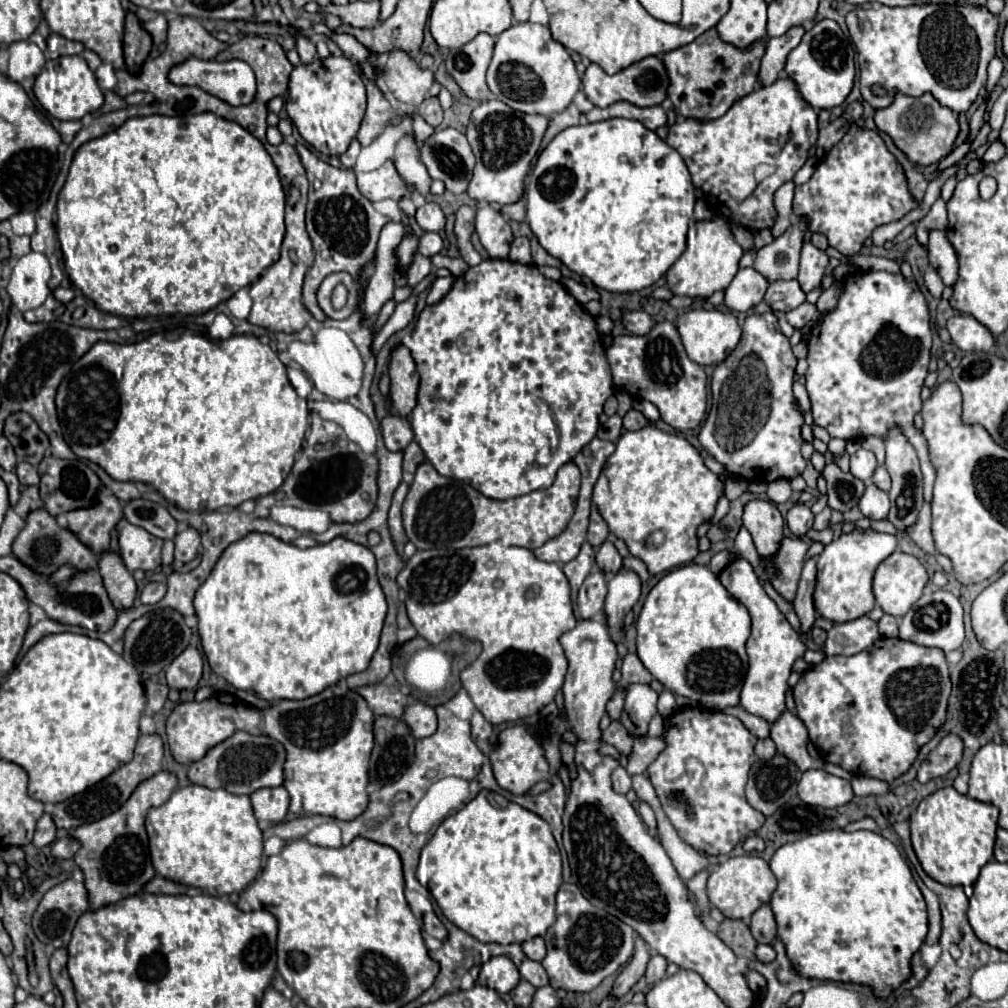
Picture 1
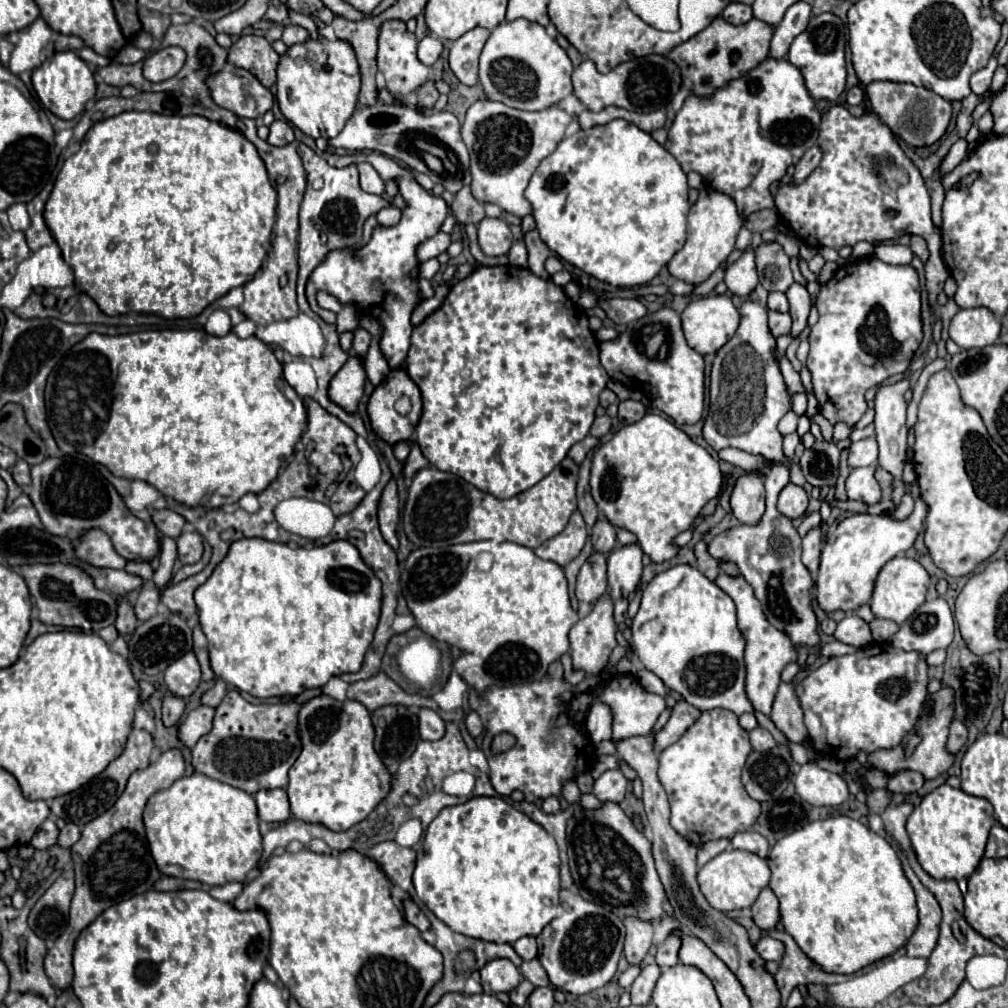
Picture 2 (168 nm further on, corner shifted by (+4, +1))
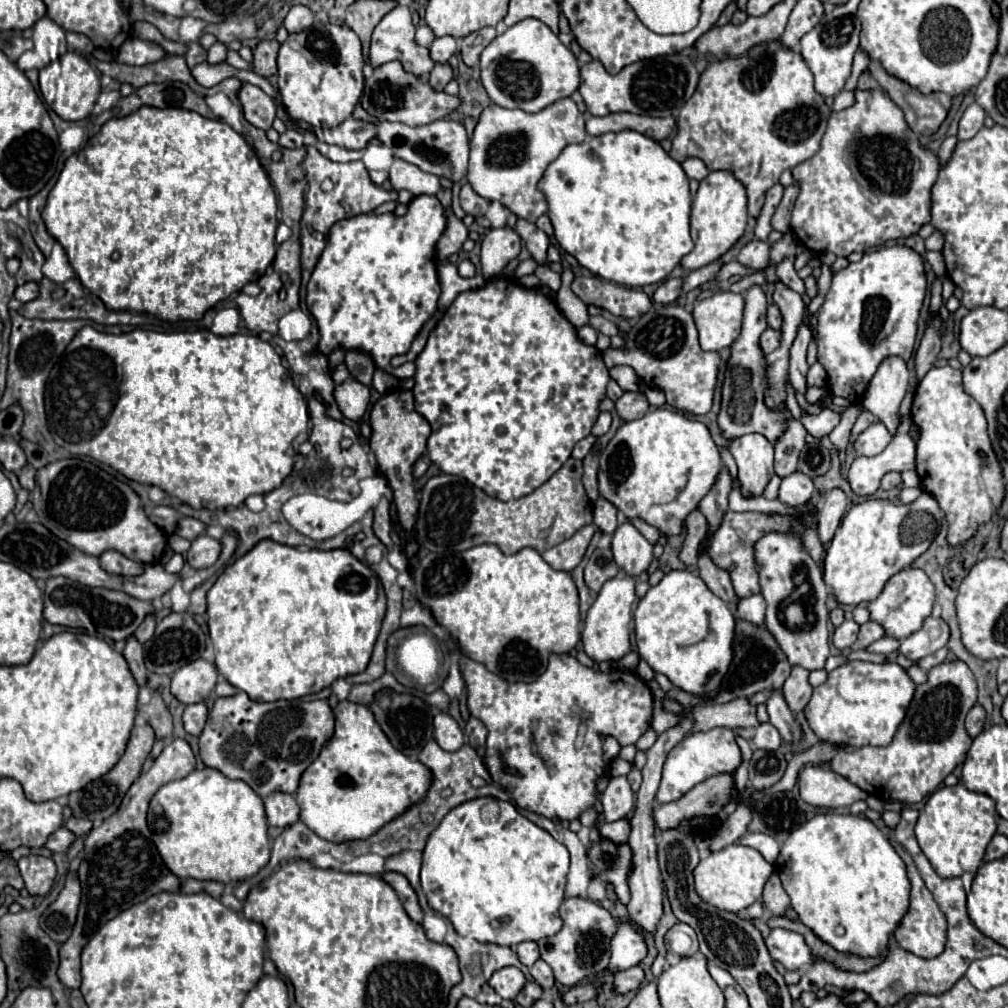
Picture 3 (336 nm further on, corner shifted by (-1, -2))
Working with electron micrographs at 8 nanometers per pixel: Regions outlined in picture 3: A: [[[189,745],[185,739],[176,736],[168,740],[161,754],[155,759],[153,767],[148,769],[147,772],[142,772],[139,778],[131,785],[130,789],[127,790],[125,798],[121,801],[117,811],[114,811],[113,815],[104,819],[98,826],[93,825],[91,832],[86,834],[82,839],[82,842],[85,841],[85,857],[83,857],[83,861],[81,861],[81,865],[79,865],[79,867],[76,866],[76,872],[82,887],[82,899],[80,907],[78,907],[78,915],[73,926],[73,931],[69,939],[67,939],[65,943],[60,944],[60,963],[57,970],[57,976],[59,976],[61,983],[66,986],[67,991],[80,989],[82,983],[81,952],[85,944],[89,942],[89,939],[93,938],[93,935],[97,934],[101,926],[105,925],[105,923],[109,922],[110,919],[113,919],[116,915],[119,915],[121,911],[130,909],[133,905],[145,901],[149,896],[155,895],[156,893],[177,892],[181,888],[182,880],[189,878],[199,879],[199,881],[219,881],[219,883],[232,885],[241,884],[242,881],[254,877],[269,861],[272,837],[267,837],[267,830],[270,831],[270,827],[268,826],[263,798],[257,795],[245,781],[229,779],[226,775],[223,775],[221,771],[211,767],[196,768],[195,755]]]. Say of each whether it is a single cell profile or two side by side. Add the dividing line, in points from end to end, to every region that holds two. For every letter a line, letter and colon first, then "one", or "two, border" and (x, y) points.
A: two, border (196, 768), (165, 783), (147, 805), (146, 822), (152, 842), (162, 861), (181, 880)

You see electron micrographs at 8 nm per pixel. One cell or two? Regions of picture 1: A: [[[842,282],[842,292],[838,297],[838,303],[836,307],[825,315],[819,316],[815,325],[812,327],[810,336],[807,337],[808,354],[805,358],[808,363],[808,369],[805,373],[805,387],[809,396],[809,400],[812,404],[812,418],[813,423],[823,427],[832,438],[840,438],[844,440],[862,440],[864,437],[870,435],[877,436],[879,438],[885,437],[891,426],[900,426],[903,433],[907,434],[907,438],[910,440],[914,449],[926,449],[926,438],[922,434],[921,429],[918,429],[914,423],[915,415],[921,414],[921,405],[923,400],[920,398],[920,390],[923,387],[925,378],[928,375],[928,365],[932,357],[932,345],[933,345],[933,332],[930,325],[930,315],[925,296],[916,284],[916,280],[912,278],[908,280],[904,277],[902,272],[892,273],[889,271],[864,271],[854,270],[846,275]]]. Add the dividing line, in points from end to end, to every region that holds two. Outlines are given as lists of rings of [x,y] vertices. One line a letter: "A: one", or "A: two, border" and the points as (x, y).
A: one

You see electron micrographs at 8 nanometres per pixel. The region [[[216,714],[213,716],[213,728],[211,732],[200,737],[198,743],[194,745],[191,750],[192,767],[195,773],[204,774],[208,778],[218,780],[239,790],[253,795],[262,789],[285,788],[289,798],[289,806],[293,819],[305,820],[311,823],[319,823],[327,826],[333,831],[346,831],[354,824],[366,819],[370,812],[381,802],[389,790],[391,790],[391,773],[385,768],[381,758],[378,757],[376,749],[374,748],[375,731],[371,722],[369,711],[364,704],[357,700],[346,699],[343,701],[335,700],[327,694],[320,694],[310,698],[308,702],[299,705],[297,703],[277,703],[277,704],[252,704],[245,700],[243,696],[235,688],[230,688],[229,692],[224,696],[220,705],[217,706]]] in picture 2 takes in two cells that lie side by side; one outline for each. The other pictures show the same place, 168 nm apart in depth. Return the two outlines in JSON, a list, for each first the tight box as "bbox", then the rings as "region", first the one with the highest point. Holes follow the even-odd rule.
[{"bbox":[191,688,302,795],"region":[[[230,688],[213,716],[211,732],[191,750],[195,773],[218,780],[253,795],[262,789],[285,788],[288,772],[302,751],[297,735],[299,704],[252,704]]]},{"bbox":[285,693,392,831],"region":[[[324,693],[320,694],[320,696],[310,698],[308,702],[304,702],[302,705],[299,705],[297,714],[297,735],[299,736],[302,745],[302,751],[300,752],[300,755],[298,755],[296,762],[294,762],[294,764],[290,767],[290,771],[288,772],[289,782],[288,785],[285,786],[293,819],[323,824],[333,831],[346,831],[348,828],[351,828],[351,826],[354,826],[354,824],[358,824],[358,822],[366,819],[377,804],[379,804],[381,800],[388,795],[389,790],[391,790],[392,774],[385,768],[384,763],[382,763],[381,758],[379,758],[376,753],[376,749],[374,748],[375,731],[371,722],[370,713],[366,709],[366,706],[361,704],[361,702],[351,699],[343,701],[335,700],[335,698]]]}]

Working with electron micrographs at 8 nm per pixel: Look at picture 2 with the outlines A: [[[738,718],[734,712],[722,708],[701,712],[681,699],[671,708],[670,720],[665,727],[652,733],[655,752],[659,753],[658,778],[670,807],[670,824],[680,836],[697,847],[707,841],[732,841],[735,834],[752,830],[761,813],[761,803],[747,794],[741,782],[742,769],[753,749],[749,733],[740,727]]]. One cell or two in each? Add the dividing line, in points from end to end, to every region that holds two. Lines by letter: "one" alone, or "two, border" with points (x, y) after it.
A: two, border (701, 712), (676, 741), (658, 752)

